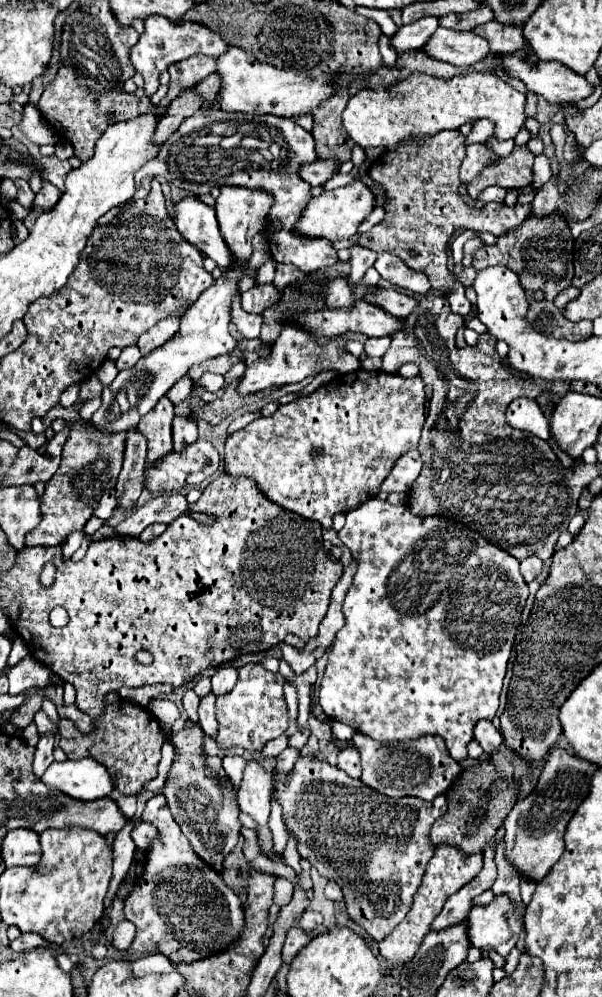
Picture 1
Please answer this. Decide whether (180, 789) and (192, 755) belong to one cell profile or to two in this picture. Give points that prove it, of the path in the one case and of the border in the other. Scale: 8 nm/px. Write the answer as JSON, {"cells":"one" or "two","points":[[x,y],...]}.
{"cells":"one","points":[[185,774]]}

